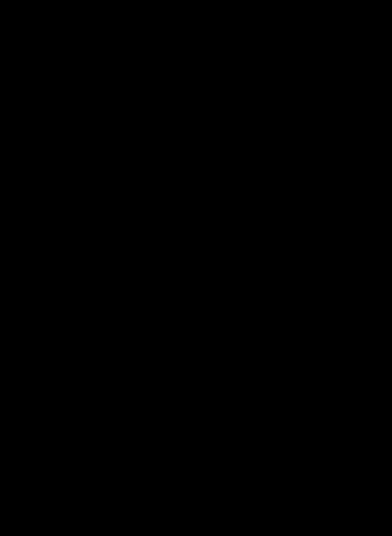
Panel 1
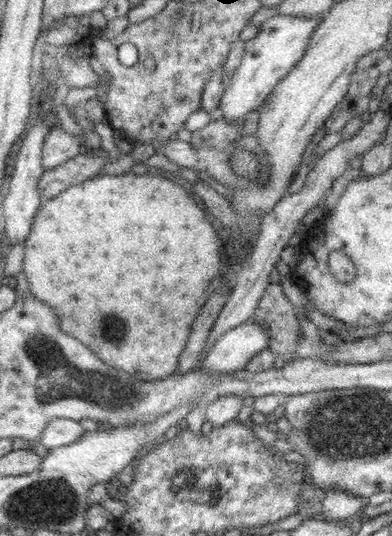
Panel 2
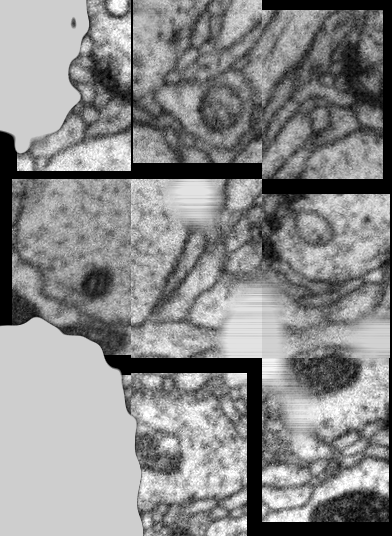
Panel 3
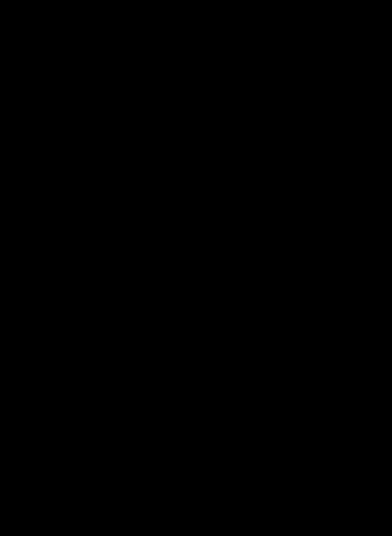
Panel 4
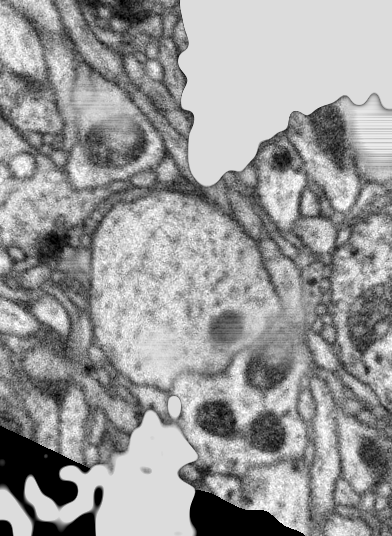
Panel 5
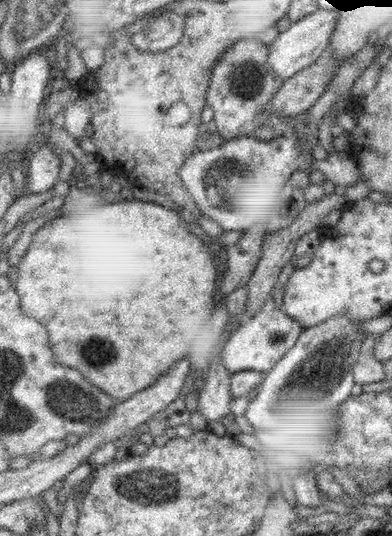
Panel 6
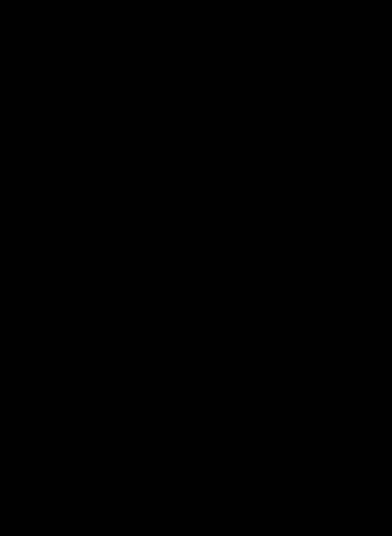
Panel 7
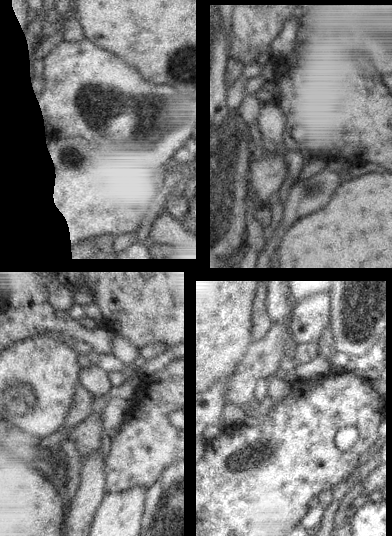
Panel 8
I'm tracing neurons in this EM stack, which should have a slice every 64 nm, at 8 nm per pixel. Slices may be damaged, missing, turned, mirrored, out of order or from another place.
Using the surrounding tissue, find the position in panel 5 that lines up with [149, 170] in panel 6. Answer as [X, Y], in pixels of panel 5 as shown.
[67, 211]

